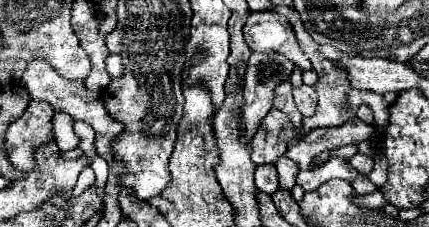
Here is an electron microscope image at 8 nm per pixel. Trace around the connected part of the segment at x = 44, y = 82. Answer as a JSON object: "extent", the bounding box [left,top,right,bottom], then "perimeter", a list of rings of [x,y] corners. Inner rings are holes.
{"extent":[21,60,121,162],"perimeter":[[[31,60],[27,62],[25,70],[23,70],[23,80],[21,80],[23,88],[29,92],[29,96],[33,100],[45,100],[49,102],[55,110],[63,110],[67,112],[71,118],[75,120],[83,120],[87,124],[93,126],[95,130],[95,148],[97,154],[101,158],[105,158],[107,162],[111,162],[111,142],[115,140],[115,136],[121,132],[121,124],[115,122],[105,110],[103,110],[103,102],[95,92],[89,92],[85,88],[85,84],[79,84],[77,80],[63,80],[61,76],[57,76],[57,72],[51,68],[51,64],[47,64],[47,60]]]}

